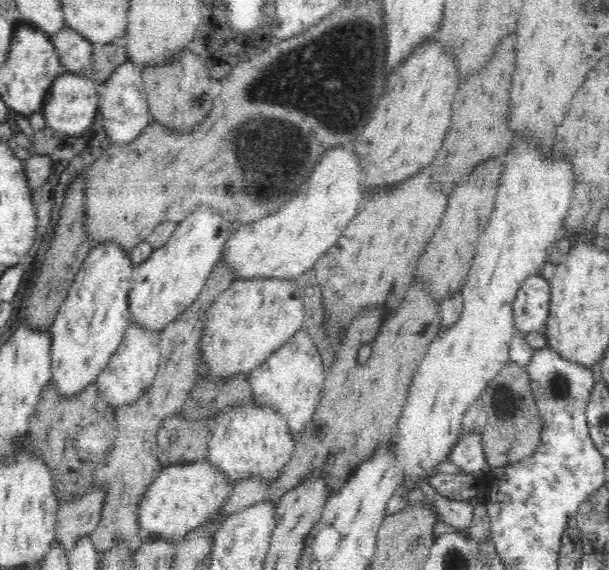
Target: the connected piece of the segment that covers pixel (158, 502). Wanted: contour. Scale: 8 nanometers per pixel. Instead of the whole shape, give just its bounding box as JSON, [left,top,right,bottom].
[137,461,232,543]

